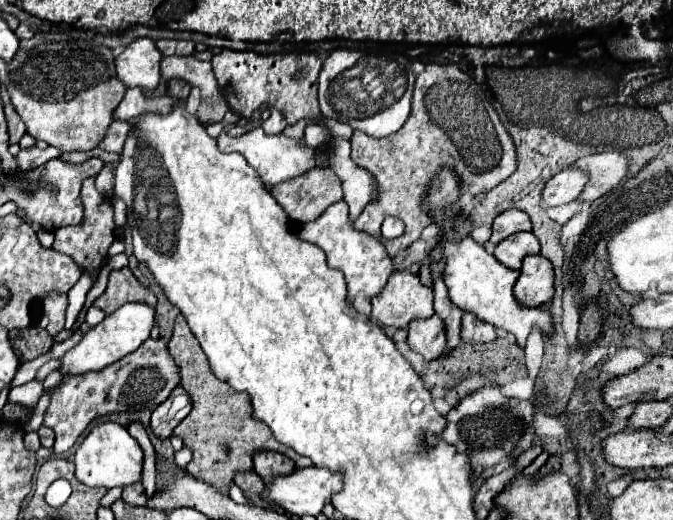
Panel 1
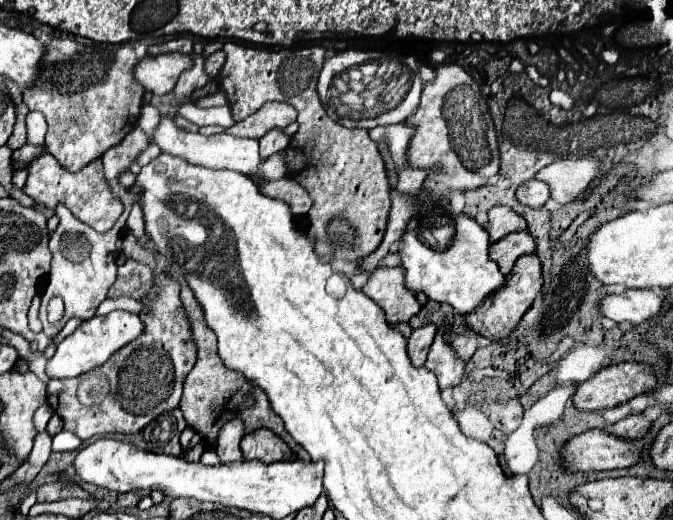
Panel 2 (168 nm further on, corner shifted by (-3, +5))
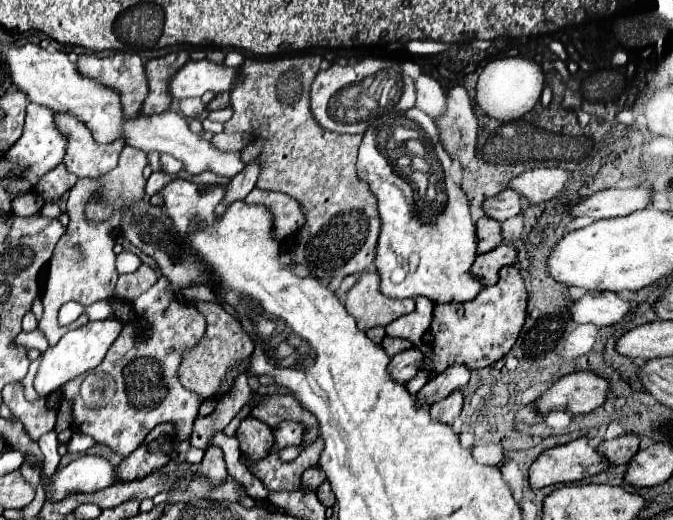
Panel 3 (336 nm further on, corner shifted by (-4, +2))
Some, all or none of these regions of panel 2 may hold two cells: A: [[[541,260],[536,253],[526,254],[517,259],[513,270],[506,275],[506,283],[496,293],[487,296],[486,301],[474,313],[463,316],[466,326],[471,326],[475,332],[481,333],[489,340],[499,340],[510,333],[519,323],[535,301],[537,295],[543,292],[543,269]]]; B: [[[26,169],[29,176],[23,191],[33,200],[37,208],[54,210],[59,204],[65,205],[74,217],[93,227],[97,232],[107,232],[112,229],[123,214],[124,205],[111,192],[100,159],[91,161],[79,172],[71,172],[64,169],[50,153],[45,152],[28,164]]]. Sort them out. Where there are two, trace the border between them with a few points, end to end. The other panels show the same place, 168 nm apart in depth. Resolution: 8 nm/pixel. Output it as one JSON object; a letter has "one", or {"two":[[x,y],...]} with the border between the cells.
{"A":"one","B":"one"}

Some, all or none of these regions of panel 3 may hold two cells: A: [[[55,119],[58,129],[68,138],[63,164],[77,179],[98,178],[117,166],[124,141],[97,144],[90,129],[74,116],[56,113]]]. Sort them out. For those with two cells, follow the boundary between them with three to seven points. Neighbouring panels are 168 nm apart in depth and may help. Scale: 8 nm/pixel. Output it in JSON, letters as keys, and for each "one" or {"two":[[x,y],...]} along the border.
{"A":"one"}

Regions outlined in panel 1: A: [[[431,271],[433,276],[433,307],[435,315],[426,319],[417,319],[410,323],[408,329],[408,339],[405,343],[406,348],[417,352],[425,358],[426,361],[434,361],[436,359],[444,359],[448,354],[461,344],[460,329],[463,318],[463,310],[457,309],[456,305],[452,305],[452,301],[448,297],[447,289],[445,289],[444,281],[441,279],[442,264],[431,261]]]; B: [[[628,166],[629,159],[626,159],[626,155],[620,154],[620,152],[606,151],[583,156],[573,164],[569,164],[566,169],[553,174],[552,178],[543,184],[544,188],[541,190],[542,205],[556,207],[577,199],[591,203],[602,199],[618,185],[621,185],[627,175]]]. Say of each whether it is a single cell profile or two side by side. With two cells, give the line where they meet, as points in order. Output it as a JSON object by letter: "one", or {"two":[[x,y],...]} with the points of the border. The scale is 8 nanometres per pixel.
{"A":{"two":[[435,315],[444,326],[445,345],[439,358]]},"B":{"two":[[569,167],[581,169],[587,177],[578,198]]}}

